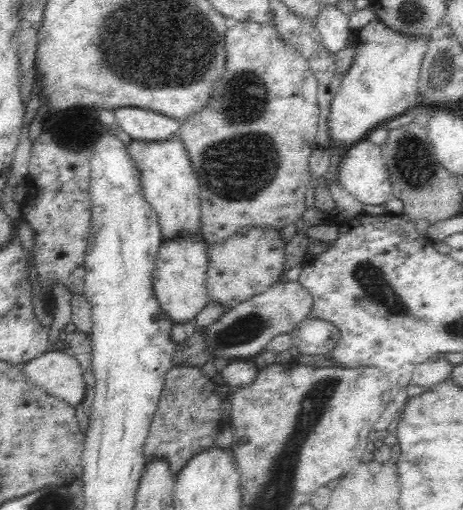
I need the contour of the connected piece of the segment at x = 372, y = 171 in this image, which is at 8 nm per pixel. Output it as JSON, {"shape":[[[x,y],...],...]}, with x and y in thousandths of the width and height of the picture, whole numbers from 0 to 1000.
{"shape":[[[784,273],[747,292],[737,314],[728,355],[782,400],[829,400],[847,386],[823,284]]]}

